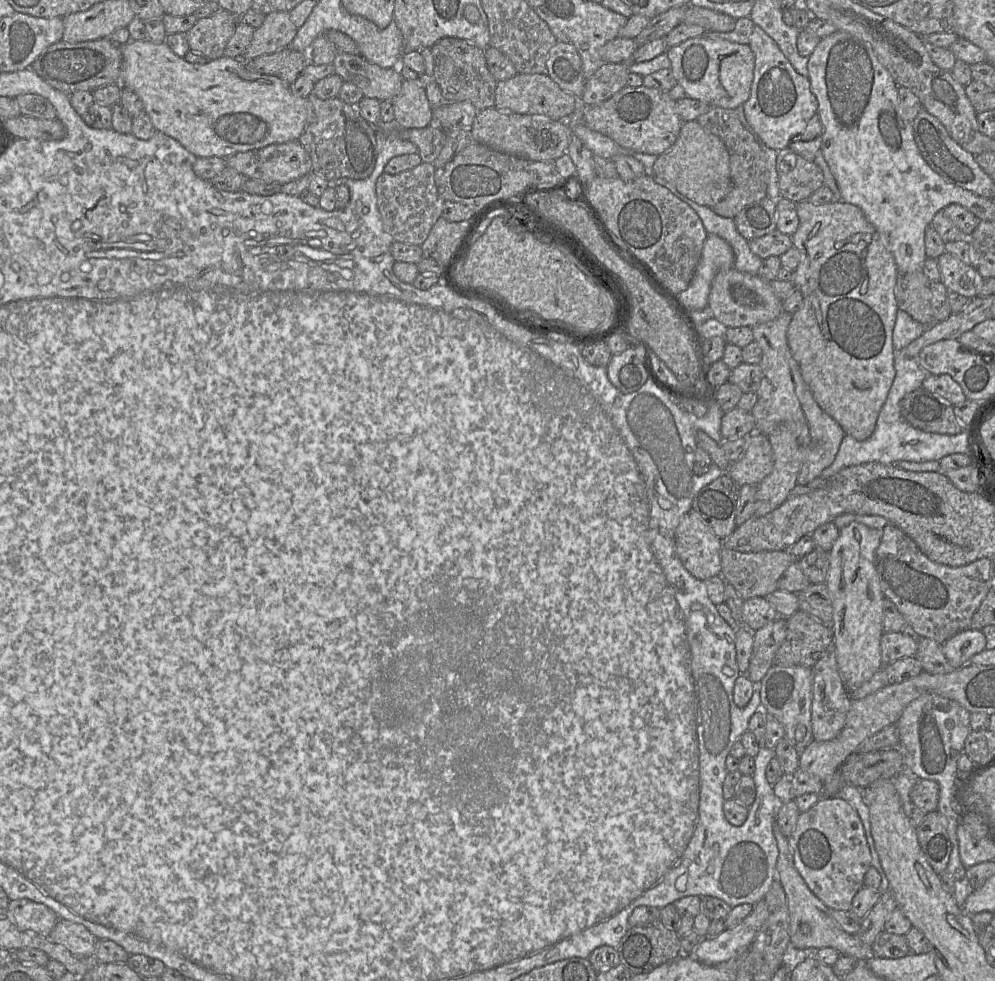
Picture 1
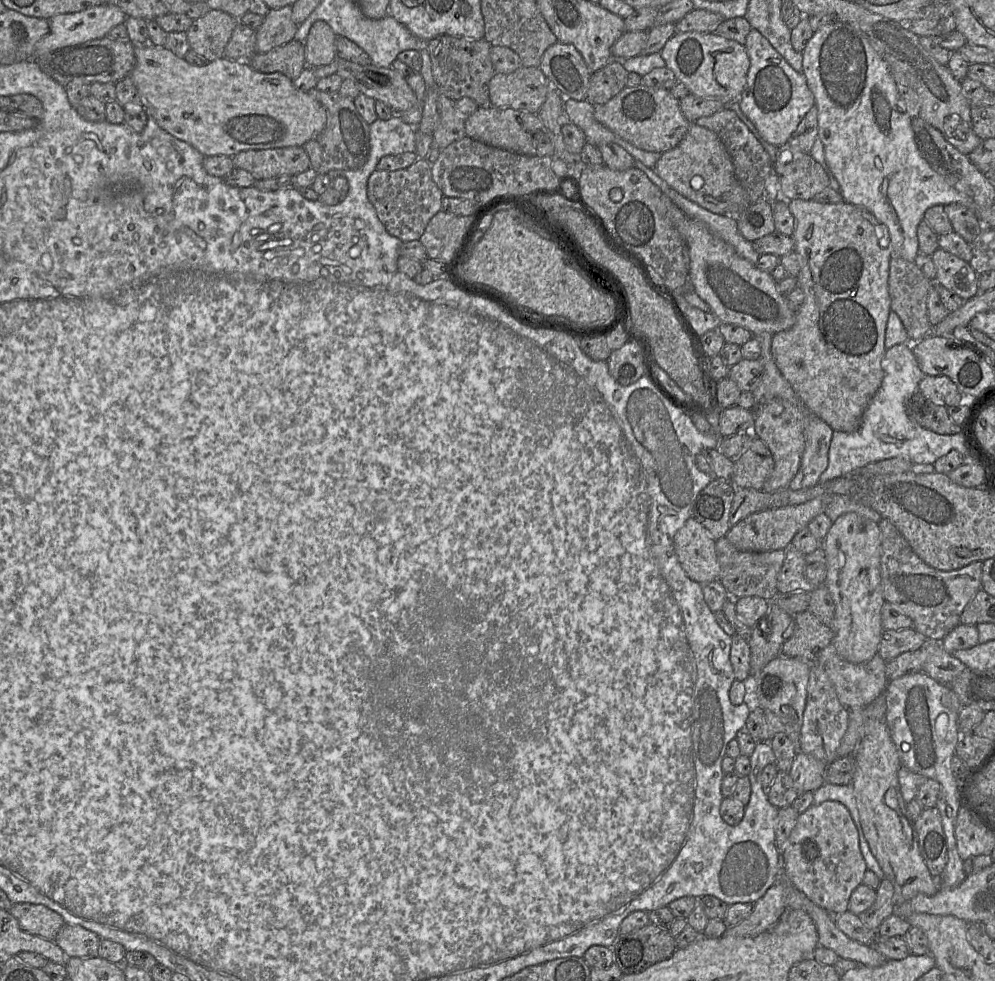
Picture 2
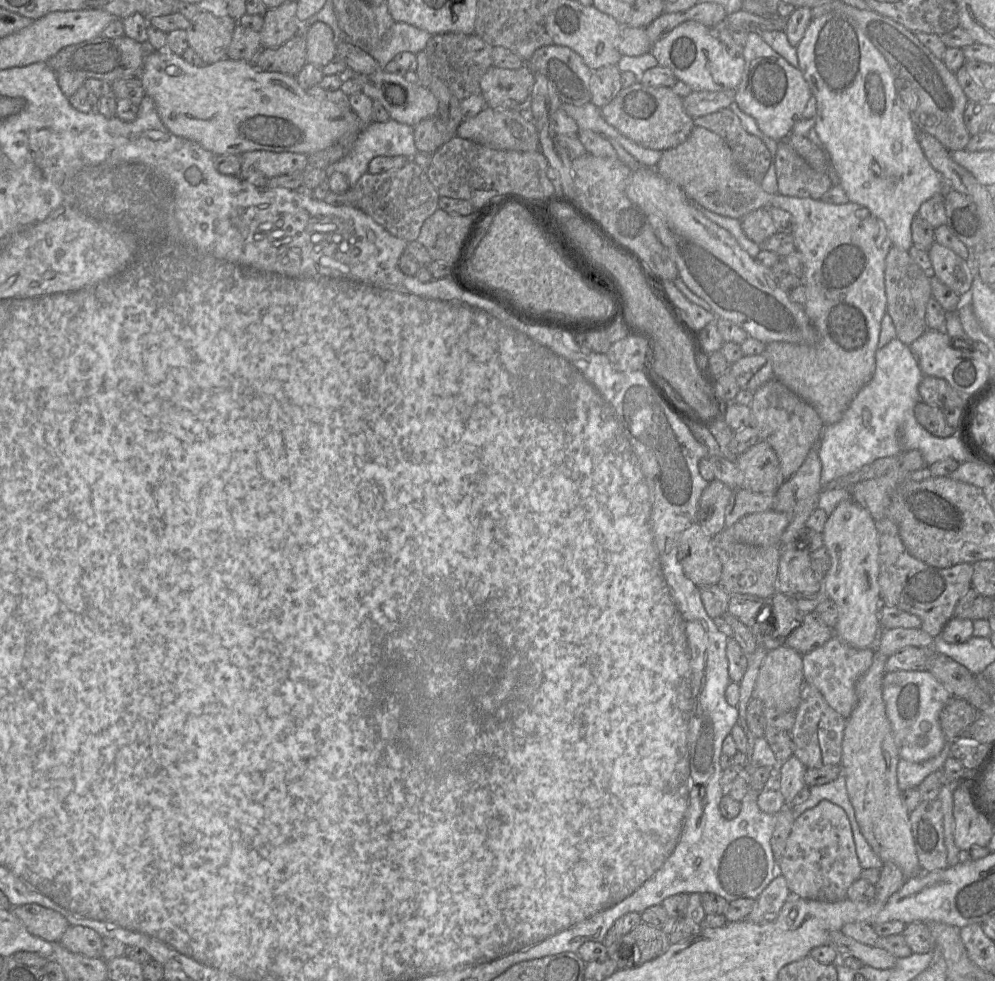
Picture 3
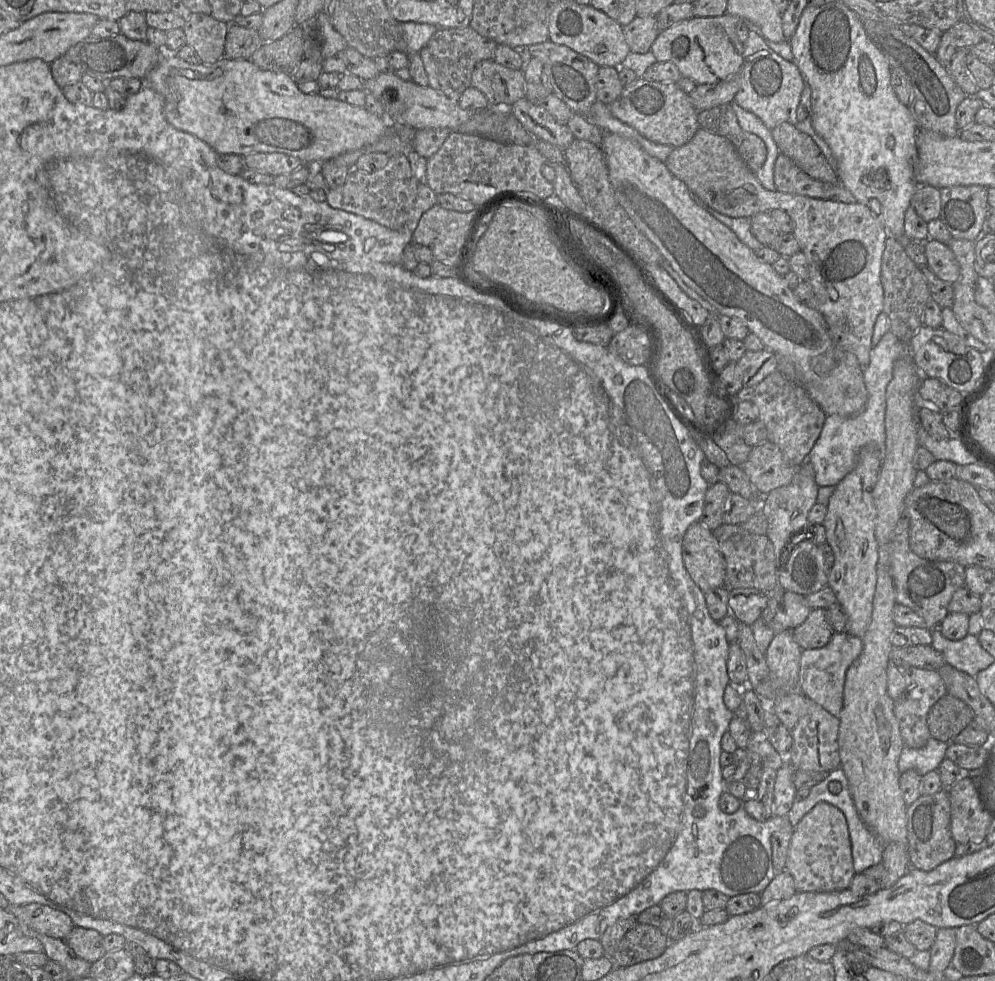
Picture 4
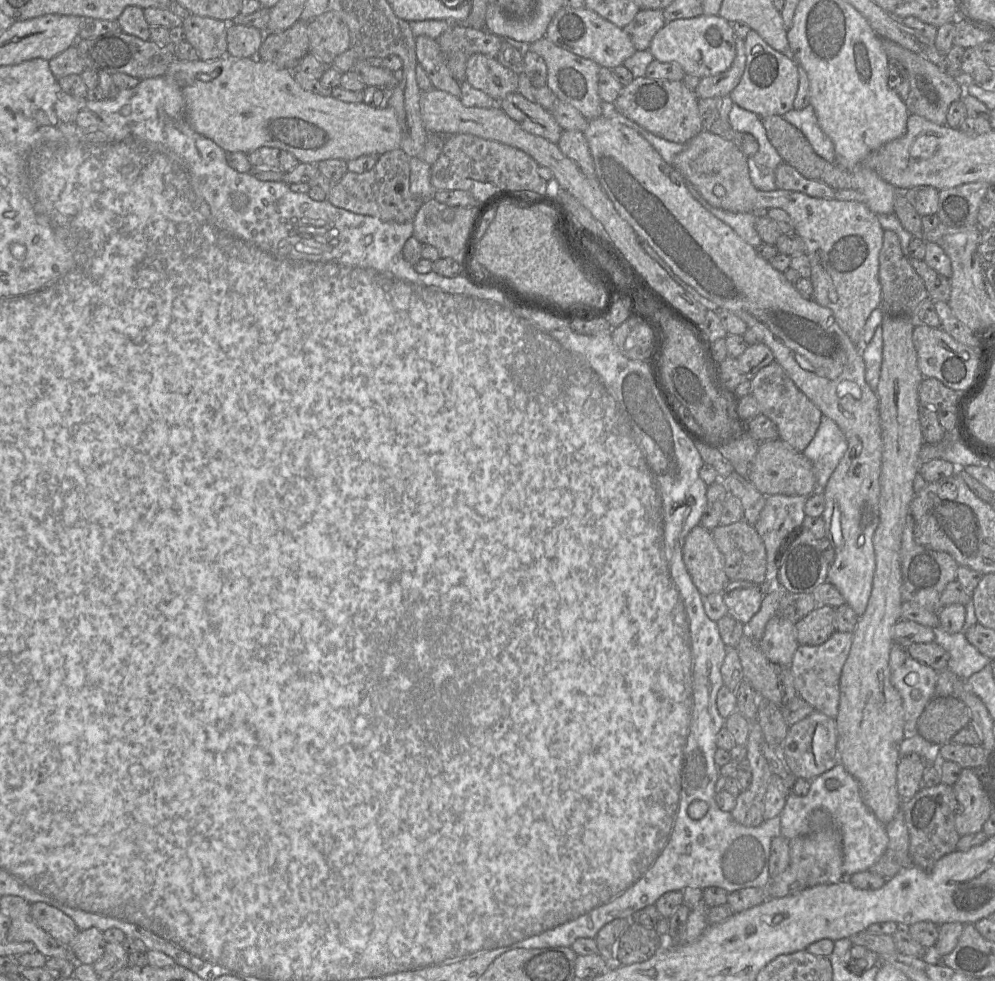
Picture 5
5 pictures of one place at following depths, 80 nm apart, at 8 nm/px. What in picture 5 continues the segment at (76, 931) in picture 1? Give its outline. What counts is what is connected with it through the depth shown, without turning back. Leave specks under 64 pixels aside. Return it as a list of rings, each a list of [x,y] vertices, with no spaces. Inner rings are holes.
[[[89,928],[79,930],[68,946],[76,964],[92,964],[103,956],[106,942],[103,932],[97,928]]]

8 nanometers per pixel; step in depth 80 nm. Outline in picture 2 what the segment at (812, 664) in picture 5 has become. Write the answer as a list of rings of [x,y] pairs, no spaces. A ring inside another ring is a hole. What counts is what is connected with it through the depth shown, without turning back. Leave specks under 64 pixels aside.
[[[833,643],[822,649],[812,663],[819,665],[831,681],[840,703],[848,710],[860,708],[873,702],[884,694],[888,679],[886,662],[876,654],[870,661],[854,664],[843,659],[836,651]]]

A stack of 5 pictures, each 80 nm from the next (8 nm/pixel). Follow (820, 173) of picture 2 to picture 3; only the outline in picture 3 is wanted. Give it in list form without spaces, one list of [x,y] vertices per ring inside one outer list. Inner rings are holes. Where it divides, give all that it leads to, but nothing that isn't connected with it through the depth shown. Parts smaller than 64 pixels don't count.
[[[778,141],[775,169],[778,193],[783,196],[819,200],[833,185],[828,173],[812,169],[787,141]]]

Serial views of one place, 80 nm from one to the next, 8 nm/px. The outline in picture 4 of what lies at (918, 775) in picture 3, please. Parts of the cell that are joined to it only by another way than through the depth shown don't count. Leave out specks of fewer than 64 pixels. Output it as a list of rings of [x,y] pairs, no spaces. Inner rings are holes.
[[[930,737],[922,748],[915,749],[904,746],[898,762],[900,774],[908,770],[915,770],[923,777],[930,771],[938,770],[941,762],[945,759],[949,744]]]

